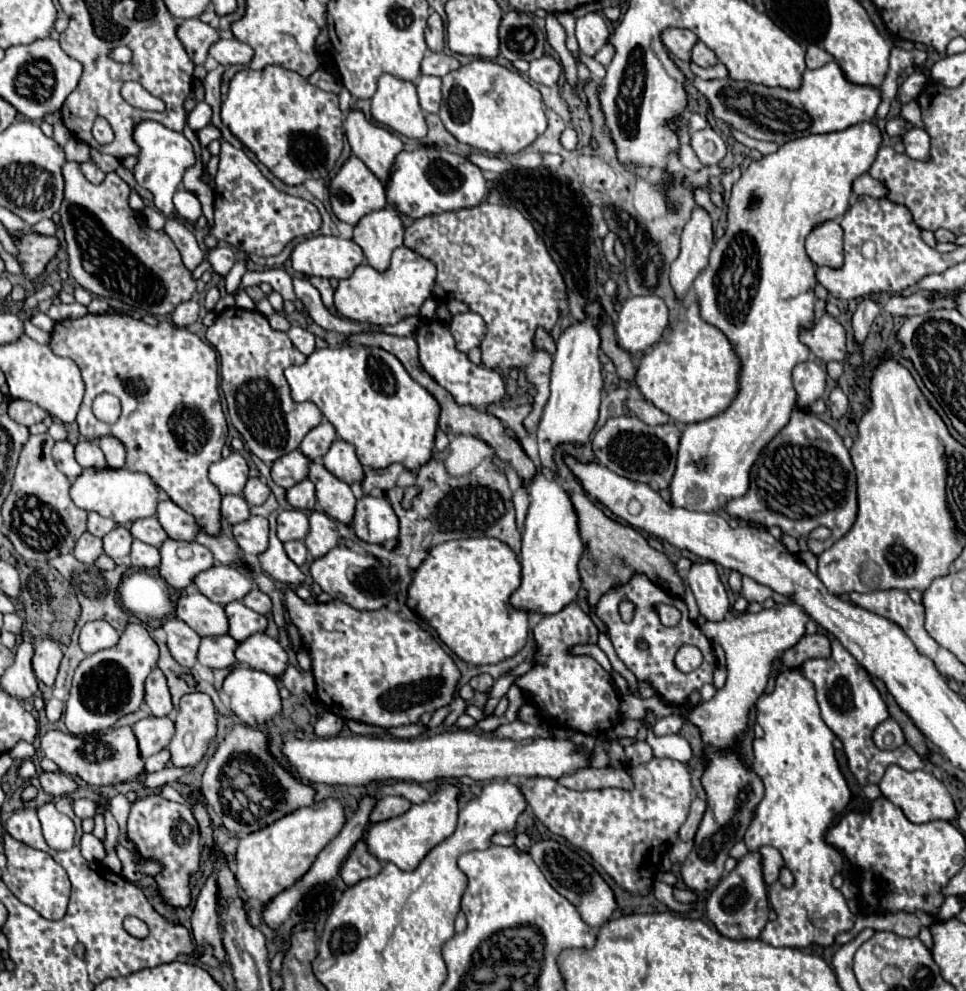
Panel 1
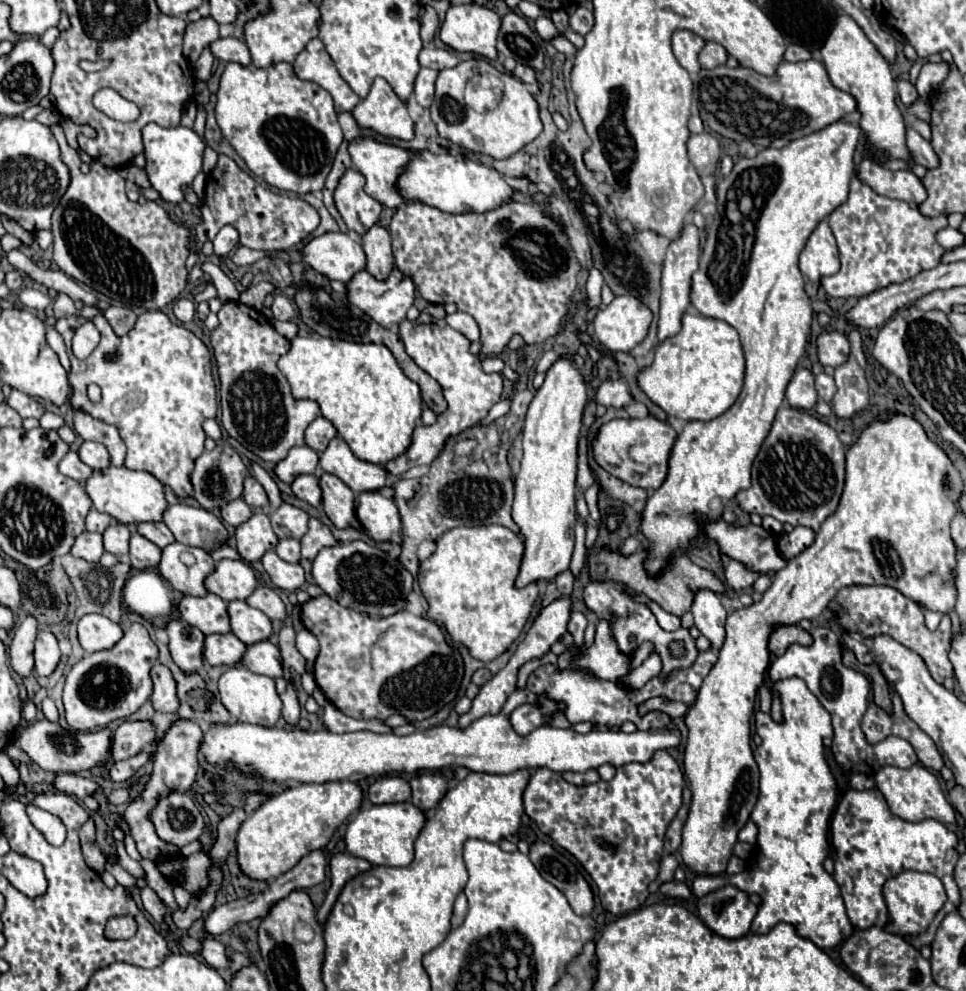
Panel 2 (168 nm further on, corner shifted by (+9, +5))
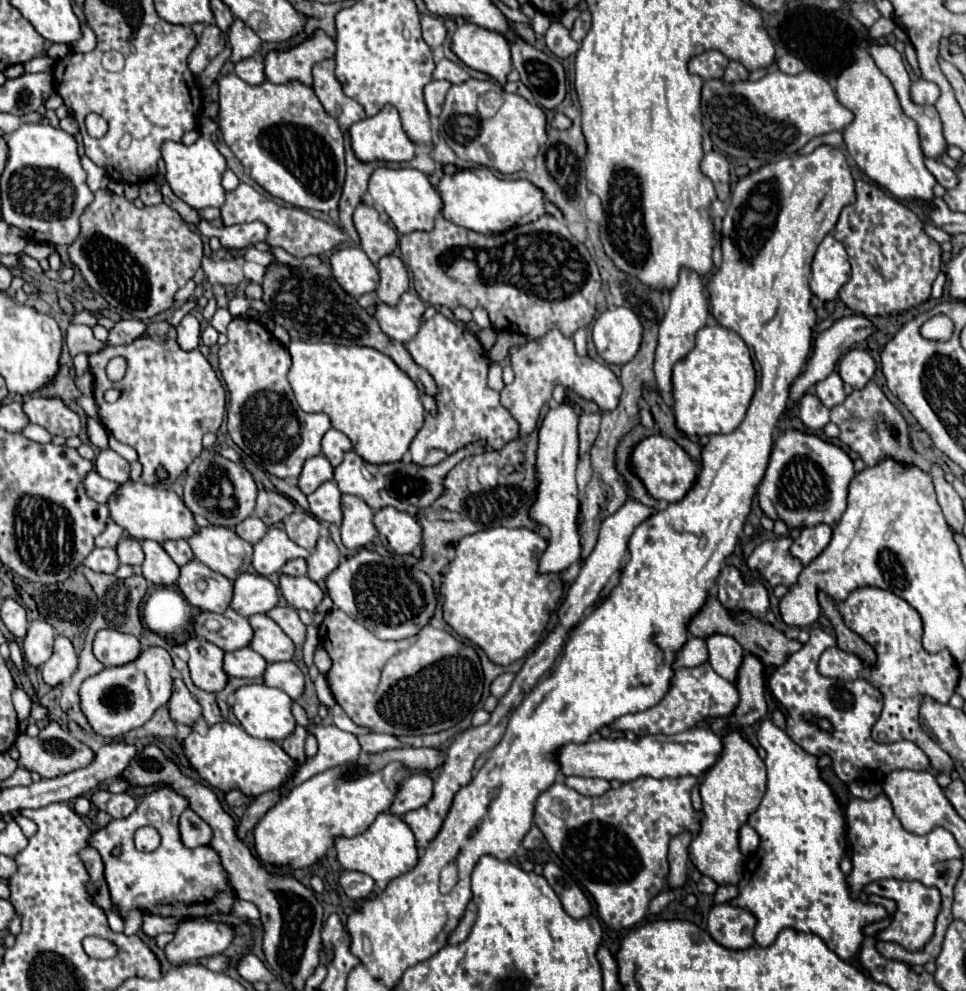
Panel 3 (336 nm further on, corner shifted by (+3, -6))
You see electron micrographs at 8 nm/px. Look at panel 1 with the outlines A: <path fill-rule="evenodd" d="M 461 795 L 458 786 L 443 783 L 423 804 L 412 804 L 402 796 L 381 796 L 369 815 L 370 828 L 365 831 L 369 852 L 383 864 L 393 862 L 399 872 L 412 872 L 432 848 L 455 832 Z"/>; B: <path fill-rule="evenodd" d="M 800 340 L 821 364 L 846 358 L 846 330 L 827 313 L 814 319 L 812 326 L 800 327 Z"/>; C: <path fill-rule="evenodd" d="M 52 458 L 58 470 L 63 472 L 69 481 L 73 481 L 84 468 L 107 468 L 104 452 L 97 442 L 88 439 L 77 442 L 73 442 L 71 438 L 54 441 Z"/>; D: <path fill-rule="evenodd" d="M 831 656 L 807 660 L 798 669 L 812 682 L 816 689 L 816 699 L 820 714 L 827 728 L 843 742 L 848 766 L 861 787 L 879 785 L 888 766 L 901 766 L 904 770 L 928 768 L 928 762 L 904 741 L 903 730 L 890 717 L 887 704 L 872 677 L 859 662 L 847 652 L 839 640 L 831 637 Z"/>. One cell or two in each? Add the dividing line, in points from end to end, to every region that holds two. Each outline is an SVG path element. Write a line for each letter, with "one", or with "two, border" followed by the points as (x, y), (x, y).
A: two, border (412, 805), (399, 815), (370, 825)
B: one
C: two, border (75, 442), (73, 445), (74, 459), (83, 468)
D: two, border (890, 717), (874, 729), (872, 740), (883, 750), (892, 750), (905, 742)

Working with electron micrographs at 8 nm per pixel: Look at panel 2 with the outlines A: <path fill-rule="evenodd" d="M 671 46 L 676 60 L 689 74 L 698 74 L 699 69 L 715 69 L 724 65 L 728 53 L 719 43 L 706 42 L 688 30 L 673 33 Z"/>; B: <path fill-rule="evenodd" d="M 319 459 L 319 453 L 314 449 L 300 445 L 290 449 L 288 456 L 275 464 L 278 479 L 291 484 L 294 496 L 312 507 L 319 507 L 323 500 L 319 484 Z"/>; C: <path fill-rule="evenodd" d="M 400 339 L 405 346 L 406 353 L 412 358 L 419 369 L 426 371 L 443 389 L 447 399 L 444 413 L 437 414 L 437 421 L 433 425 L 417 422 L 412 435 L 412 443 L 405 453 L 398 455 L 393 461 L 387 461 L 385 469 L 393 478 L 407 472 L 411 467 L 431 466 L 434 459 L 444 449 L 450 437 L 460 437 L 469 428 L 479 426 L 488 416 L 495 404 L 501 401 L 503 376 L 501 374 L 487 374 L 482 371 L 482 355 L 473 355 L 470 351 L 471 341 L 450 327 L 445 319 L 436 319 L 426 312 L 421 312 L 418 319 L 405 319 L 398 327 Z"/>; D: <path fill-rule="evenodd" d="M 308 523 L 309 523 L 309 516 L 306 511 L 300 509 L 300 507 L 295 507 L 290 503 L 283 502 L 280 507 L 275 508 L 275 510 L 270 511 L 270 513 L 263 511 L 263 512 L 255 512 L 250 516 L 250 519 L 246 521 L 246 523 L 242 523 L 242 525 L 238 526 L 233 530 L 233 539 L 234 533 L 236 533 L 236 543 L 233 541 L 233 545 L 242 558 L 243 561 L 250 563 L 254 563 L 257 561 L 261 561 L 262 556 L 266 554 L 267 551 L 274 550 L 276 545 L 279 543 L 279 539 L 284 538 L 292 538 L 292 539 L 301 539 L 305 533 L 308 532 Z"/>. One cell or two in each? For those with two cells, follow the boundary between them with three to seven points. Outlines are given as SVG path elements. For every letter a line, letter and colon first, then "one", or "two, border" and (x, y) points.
A: two, border (706, 42), (698, 54), (699, 63), (703, 67)
B: two, border (317, 473), (299, 474), (290, 483)
C: one
D: two, border (269, 513), (268, 518), (272, 530), (279, 538)

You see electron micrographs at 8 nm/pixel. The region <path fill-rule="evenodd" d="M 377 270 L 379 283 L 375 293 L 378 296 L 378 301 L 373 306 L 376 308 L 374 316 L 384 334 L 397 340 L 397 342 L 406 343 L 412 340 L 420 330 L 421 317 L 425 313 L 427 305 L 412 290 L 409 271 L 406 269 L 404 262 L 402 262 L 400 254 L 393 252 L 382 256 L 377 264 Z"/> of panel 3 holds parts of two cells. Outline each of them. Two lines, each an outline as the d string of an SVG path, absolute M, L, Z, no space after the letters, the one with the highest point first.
M393 252L382 256L377 264L377 270L379 283L375 293L378 301L392 306L398 303L402 294L412 290L409 271L400 254Z
M409 290L395 305L377 301L373 307L376 308L374 316L382 332L397 342L406 343L420 330L421 317L427 305L415 291Z

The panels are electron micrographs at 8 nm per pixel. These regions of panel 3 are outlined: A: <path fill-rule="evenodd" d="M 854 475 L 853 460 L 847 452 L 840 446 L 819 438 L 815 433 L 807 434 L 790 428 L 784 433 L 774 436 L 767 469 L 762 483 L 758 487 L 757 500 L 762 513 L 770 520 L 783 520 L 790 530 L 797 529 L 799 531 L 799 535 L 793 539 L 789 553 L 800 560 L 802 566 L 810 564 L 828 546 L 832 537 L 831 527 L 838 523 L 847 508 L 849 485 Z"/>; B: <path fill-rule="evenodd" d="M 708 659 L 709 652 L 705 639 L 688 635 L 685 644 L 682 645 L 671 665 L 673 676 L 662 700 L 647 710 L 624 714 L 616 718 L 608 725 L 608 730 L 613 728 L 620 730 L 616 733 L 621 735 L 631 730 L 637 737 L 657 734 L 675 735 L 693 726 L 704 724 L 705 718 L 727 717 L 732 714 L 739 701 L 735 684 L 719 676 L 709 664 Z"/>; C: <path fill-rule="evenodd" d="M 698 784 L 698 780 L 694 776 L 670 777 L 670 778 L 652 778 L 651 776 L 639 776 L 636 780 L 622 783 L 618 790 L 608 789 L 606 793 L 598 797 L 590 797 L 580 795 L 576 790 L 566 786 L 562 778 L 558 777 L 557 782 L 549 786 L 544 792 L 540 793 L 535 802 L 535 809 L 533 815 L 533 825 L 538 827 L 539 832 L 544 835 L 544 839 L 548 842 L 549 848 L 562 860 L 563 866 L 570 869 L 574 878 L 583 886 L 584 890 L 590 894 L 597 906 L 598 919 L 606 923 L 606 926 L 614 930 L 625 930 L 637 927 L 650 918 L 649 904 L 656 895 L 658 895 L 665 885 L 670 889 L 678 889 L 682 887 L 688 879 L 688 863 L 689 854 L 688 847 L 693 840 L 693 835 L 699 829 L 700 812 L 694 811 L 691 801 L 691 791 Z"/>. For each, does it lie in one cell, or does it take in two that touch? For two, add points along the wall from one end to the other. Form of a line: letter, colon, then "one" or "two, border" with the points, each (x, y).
A: two, border (831, 526), (825, 523), (818, 523), (811, 527), (804, 527), (799, 531)
B: two, border (707, 661), (699, 665), (677, 667), (673, 671)
C: two, border (694, 833), (688, 830), (681, 831), (669, 842), (666, 854), (668, 862), (667, 884)

